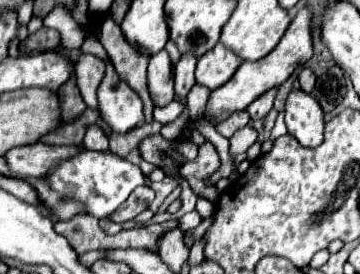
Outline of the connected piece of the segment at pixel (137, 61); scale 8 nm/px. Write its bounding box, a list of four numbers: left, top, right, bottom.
[99,17,153,123]

